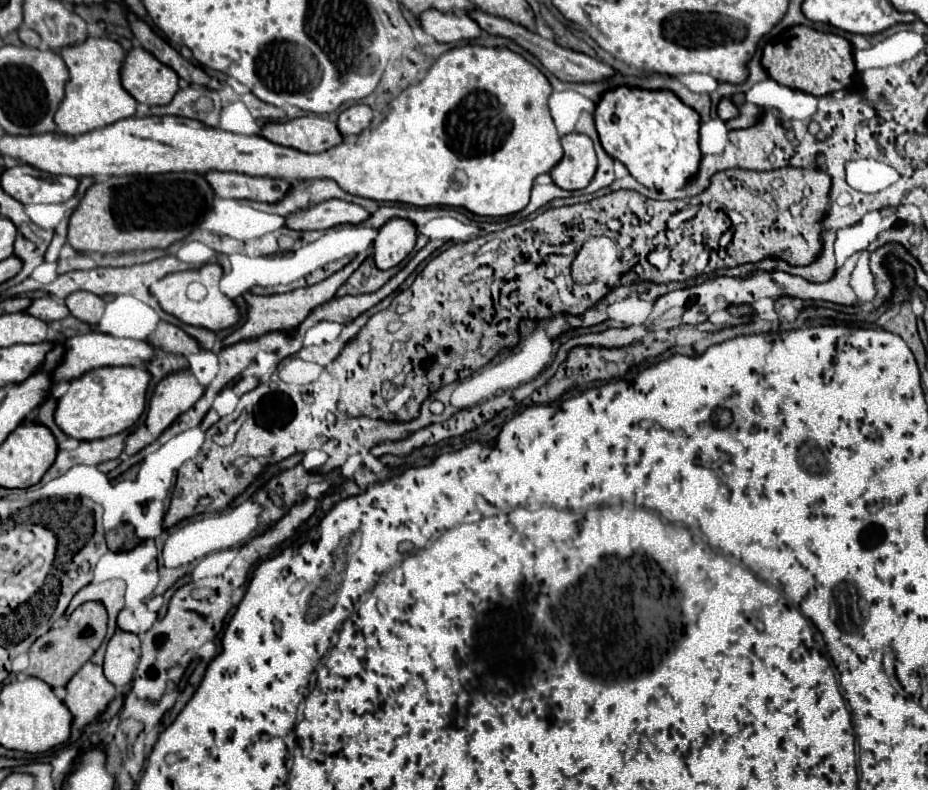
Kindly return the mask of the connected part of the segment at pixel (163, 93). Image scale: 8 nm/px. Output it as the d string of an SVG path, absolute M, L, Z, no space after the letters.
M138 46L124 58L122 84L142 104L170 104L178 92L178 74Z

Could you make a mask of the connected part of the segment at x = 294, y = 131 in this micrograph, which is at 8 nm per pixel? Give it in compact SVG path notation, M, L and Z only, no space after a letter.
M302 116L284 124L266 124L262 128L262 136L276 144L296 148L308 154L324 152L344 140L338 130L338 124L320 116Z

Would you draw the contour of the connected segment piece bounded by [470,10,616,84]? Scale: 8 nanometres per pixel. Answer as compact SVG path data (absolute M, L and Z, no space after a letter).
M474 10L474 12L470 12L470 16L480 24L480 28L482 30L486 30L488 34L492 34L492 36L502 36L502 38L510 38L510 40L514 40L516 44L520 44L524 50L528 50L528 52L532 52L540 62L542 62L542 66L546 68L546 70L550 70L558 80L562 80L562 82L602 82L602 80L608 80L608 78L612 78L614 74L616 74L616 70L614 68L610 68L608 64L604 64L604 62L600 62L600 60L596 60L596 58L590 58L590 56L586 56L586 54L582 54L582 52L574 52L574 50L570 50L570 48L562 48L562 46L558 46L556 42L552 42L552 40L544 40L540 34L536 34L536 32L530 32L530 30L526 30L524 26L518 26L518 24L514 24L514 22L510 22L510 20L504 20L504 18L498 18L498 16L490 16L490 14L486 14L486 12L482 12L482 10Z

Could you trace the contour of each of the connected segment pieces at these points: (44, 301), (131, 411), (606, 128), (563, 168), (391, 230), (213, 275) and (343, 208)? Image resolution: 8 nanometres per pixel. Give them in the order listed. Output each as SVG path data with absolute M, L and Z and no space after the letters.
M44 296L40 300L34 300L34 304L28 308L28 314L44 320L44 322L52 322L52 320L62 320L66 316L70 316L70 310L66 304L56 302L52 296Z
M106 366L86 372L72 380L68 392L58 400L56 424L68 436L78 440L98 440L120 434L140 420L146 408L146 390L150 380L150 372L142 366Z
M620 86L616 90L606 92L600 98L594 116L596 116L596 130L600 134L602 148L614 160L620 160L628 168L628 172L646 188L666 194L666 192L684 188L692 180L692 176L696 176L700 160L702 160L702 152L698 146L700 116L690 106L682 104L672 92L668 92L668 90L650 92L650 90Z
M572 132L562 138L564 158L552 168L550 176L562 190L582 190L586 188L598 168L596 152L592 140L586 134Z
M402 218L386 222L374 240L374 262L378 270L390 270L398 266L416 244L416 226Z
M204 264L198 270L184 270L184 272L172 272L162 276L150 286L150 294L158 300L160 308L174 318L178 318L182 324L206 328L212 332L234 328L240 322L240 308L234 300L230 300L226 294L218 290L218 282L222 276L222 268L218 264Z
M326 200L322 204L314 204L314 208L290 214L286 226L294 230L328 230L340 224L362 224L368 218L370 212L358 204L346 200Z

